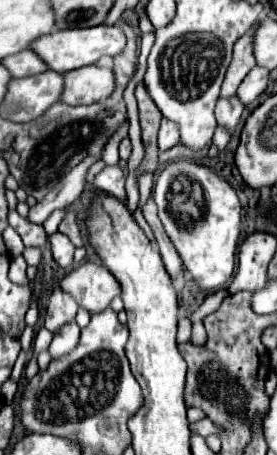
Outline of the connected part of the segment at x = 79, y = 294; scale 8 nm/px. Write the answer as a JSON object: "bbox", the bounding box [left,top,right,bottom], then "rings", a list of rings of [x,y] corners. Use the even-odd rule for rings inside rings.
{"bbox":[62,262,120,312],"rings":[[[84,262],[84,266],[74,268],[62,282],[64,292],[70,292],[76,302],[88,312],[102,312],[114,296],[120,294],[118,280],[102,266],[94,262]]]}

